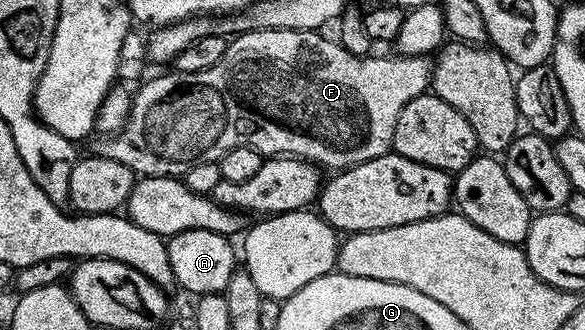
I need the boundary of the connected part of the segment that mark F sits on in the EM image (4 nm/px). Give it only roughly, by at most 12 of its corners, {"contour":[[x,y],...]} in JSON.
{"contour":[[250,29],[137,86],[93,152],[139,178],[232,147],[341,171],[394,148],[429,56]]}

